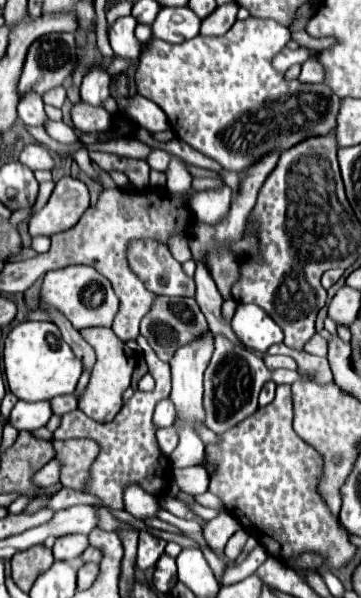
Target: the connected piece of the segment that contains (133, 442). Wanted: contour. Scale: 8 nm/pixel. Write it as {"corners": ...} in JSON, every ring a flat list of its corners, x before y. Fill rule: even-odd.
{"corners":[[141,335,137,337,137,343,143,349,145,361,149,365,149,373,155,379,155,389,151,393,135,391,133,397,123,404,124,406,121,409,121,411,124,410,123,417,118,417,117,414,114,420,108,423,91,421,79,409,65,413,65,415,61,415,61,423,55,429,55,433,53,433,53,437,57,440,67,440,75,437,75,439,93,439,93,441,99,443,101,451,95,457,91,469,89,469,89,479,91,481,87,481,85,491,89,495,95,495,97,499,101,499,111,509,123,509,123,491,125,491,125,487,139,485,147,493,151,493,155,497,161,497,161,495,165,495,169,491,169,483,171,483,171,477,173,477,169,459,163,455,163,451,161,451,161,447,157,443,157,435,155,435,157,433,157,425,153,423,153,413,157,401,169,397,169,393,171,393,169,363,163,363,155,355,155,351,149,347,147,339,143,339],[118,421,122,421,119,425,125,427,125,429,122,429,122,434,123,437,127,438,118,438],[157,473,159,473,159,477,157,477],[155,477,157,477,157,481,155,481]]}

